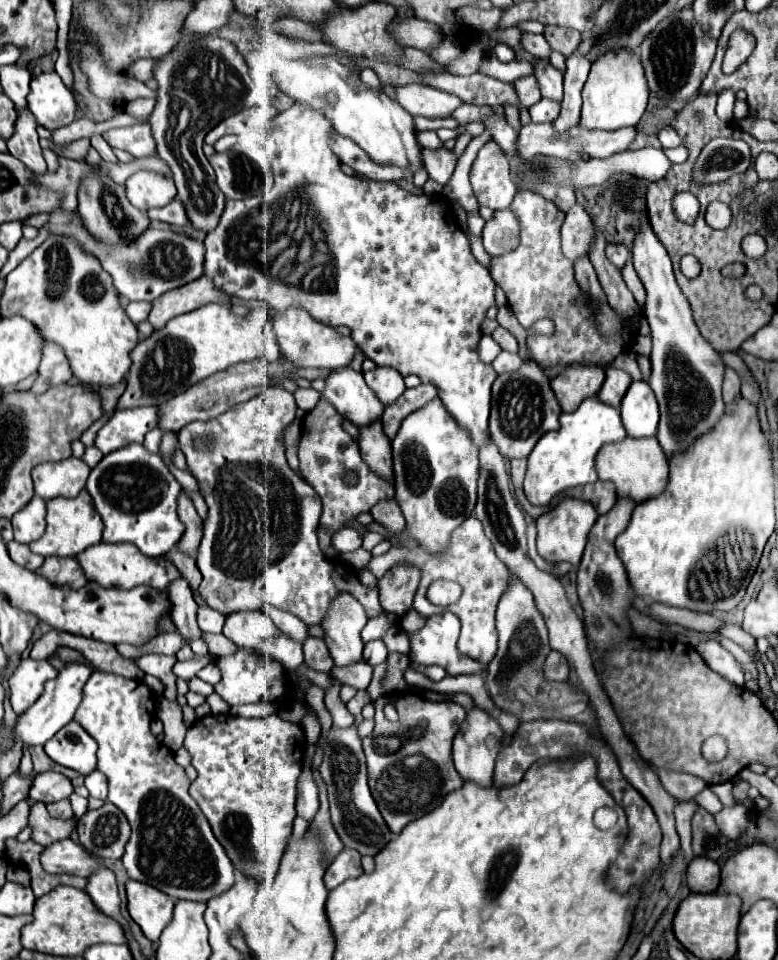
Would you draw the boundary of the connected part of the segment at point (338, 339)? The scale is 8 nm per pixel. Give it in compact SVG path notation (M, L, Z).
M301 308L279 310L275 314L275 332L283 360L295 364L297 368L341 368L351 362L357 348L357 344L349 336L341 336L335 328L317 322L313 316L309 316L309 312Z

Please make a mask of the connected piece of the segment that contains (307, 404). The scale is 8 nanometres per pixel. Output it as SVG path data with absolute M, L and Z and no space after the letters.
M297 388L293 396L295 396L297 406L299 406L301 410L305 410L305 412L313 410L313 408L317 406L319 398L321 398L321 394L319 394L317 390L313 390L313 388Z

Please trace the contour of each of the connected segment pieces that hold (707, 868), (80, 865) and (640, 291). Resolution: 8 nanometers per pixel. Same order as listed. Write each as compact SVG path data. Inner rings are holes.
M693 858L687 868L687 884L691 892L715 892L719 886L719 864L709 858Z
M71 838L57 840L45 846L39 860L49 874L71 874L83 878L87 878L97 866L101 866L81 844L75 844Z
M629 258L629 260L625 262L625 266L621 268L621 274L623 274L623 280L625 280L627 288L633 292L637 304L643 308L643 304L645 304L645 288L643 288L643 284L641 284L641 280L639 280L635 268L633 268L633 260L631 260L631 258Z

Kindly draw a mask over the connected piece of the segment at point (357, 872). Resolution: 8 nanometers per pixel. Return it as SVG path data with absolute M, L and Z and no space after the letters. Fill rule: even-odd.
M343 848L339 854L337 854L337 860L333 860L329 864L329 868L325 870L325 886L327 890L333 890L337 888L339 884L343 884L345 880L349 878L357 878L363 874L363 868L361 868L361 854L359 852L353 852L351 848Z

